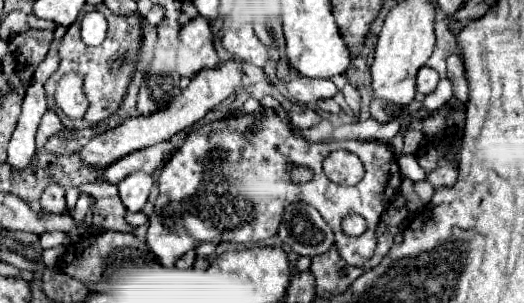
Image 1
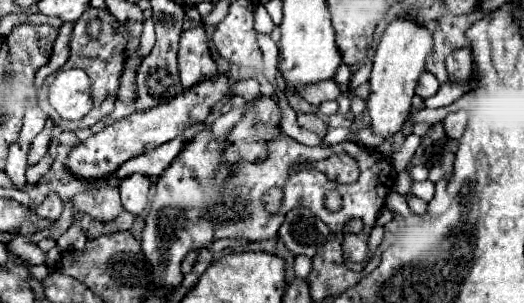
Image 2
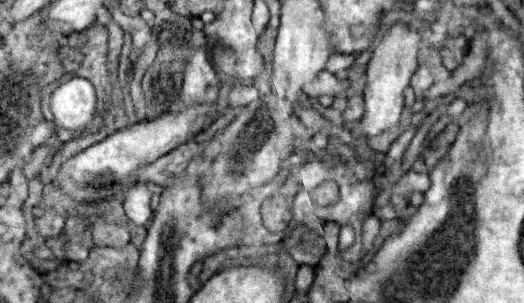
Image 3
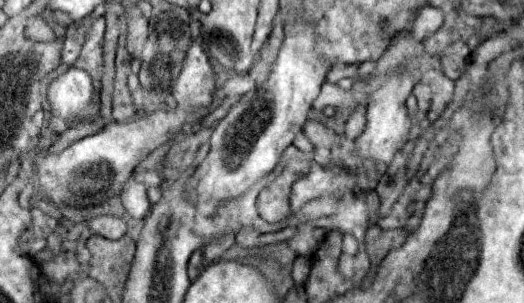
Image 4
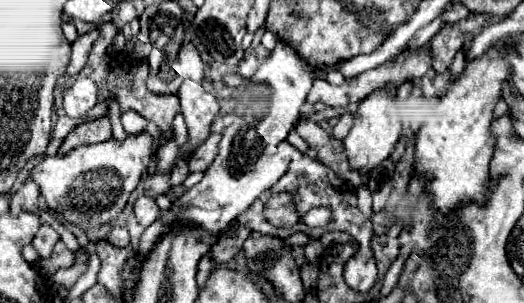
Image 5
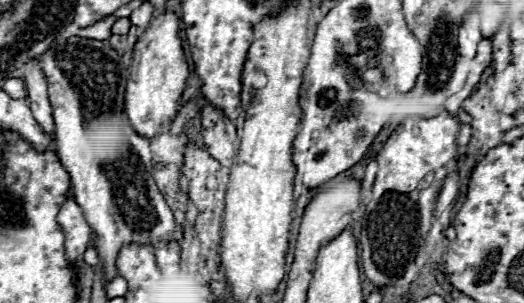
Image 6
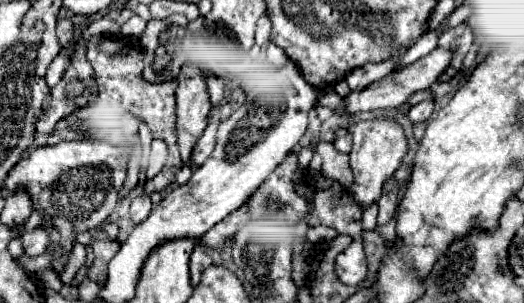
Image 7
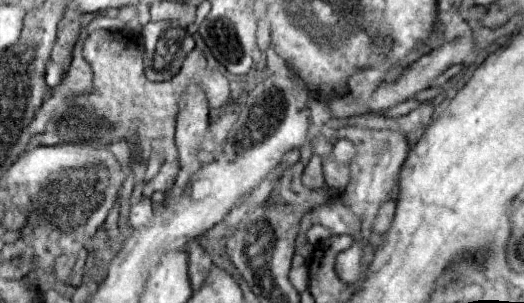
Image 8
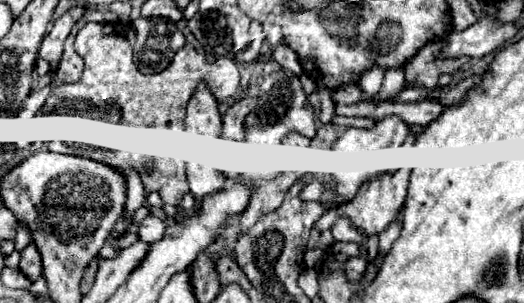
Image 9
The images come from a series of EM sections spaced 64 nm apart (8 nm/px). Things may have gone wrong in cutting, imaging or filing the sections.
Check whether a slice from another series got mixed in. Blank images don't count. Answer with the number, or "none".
6

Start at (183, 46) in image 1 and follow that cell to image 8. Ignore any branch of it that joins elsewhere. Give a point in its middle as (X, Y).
(193, 122)

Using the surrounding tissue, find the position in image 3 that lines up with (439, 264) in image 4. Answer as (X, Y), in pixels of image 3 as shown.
(436, 254)

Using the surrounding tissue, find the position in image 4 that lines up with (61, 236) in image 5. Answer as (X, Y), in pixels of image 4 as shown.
(53, 230)

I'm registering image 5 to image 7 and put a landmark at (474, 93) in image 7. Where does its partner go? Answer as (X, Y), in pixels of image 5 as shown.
(466, 87)

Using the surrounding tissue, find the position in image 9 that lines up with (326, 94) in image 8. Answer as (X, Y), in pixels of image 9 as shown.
(335, 79)

